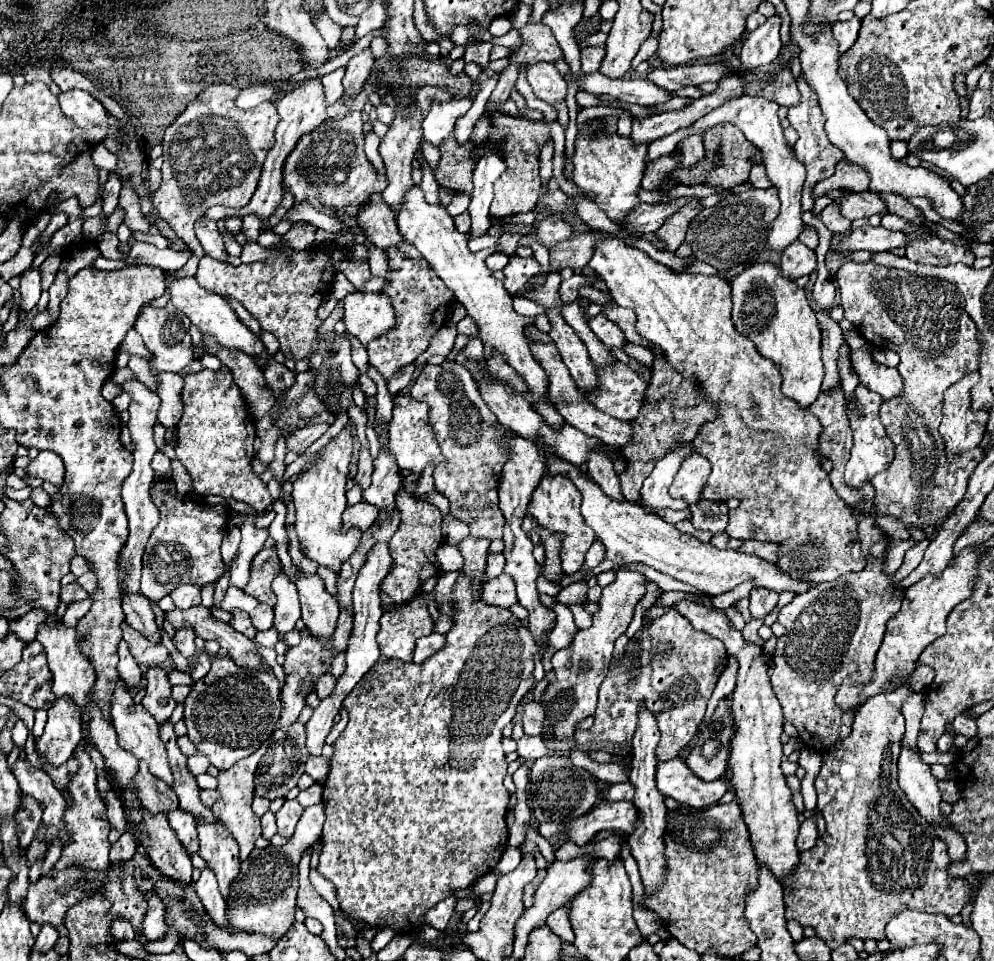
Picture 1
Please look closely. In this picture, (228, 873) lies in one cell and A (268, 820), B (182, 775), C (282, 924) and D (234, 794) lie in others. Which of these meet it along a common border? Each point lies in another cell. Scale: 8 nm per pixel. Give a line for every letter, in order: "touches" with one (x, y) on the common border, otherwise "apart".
A: apart
B: touches (205, 820)
C: touches (232, 880)
D: touches (232, 835)

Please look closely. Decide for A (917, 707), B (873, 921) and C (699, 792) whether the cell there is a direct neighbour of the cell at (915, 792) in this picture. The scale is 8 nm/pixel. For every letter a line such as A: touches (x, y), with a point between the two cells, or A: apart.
A: touches (910, 748)
B: touches (904, 792)
C: apart

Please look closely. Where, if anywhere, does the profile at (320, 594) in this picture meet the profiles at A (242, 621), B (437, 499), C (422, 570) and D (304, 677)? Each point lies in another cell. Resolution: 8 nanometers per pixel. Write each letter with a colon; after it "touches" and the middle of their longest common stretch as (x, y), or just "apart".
A: apart
B: apart
C: apart
D: touches (319, 642)

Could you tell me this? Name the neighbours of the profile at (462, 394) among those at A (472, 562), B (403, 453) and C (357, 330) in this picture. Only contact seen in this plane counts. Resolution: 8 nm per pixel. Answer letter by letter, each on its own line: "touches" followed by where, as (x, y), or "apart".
A: touches (480, 537)
B: touches (434, 437)
C: apart

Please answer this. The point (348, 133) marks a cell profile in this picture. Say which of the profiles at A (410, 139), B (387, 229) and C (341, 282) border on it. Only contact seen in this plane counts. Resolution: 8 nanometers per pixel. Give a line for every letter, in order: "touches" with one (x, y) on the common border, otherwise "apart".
A: touches (387, 183)
B: touches (365, 201)
C: apart

